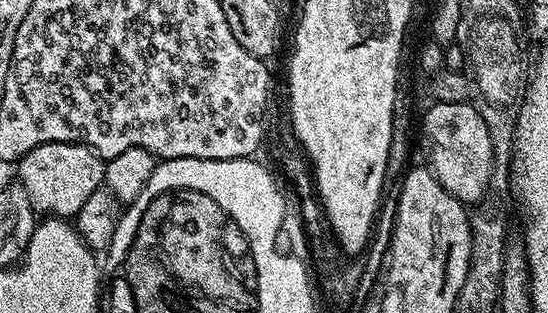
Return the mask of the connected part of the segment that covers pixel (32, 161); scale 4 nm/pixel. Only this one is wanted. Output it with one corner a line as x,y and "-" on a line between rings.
76,142
38,145
19,160
17,169
19,184
26,188
31,206
41,216
73,218
106,179
104,159
91,147

